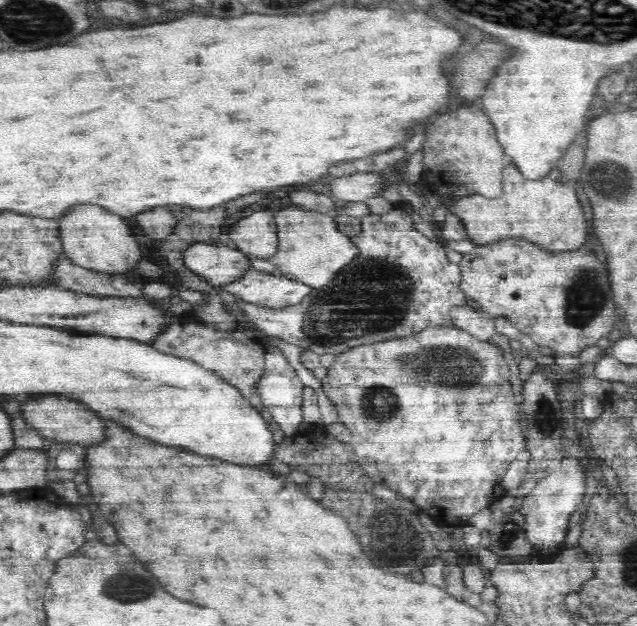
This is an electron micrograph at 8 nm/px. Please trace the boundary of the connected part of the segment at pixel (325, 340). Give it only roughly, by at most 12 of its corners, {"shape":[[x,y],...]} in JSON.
{"shape":[[403,208],[364,217],[359,255],[249,322],[316,354],[452,325],[458,263]]}

